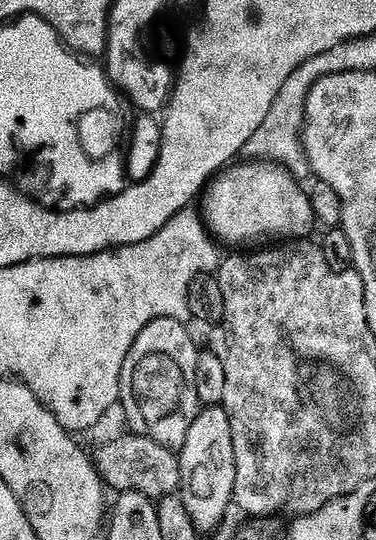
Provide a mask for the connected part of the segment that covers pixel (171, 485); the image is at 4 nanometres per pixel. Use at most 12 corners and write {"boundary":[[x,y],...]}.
{"boundary":[[125,434],[96,456],[105,483],[151,498],[179,491],[171,449]]}

